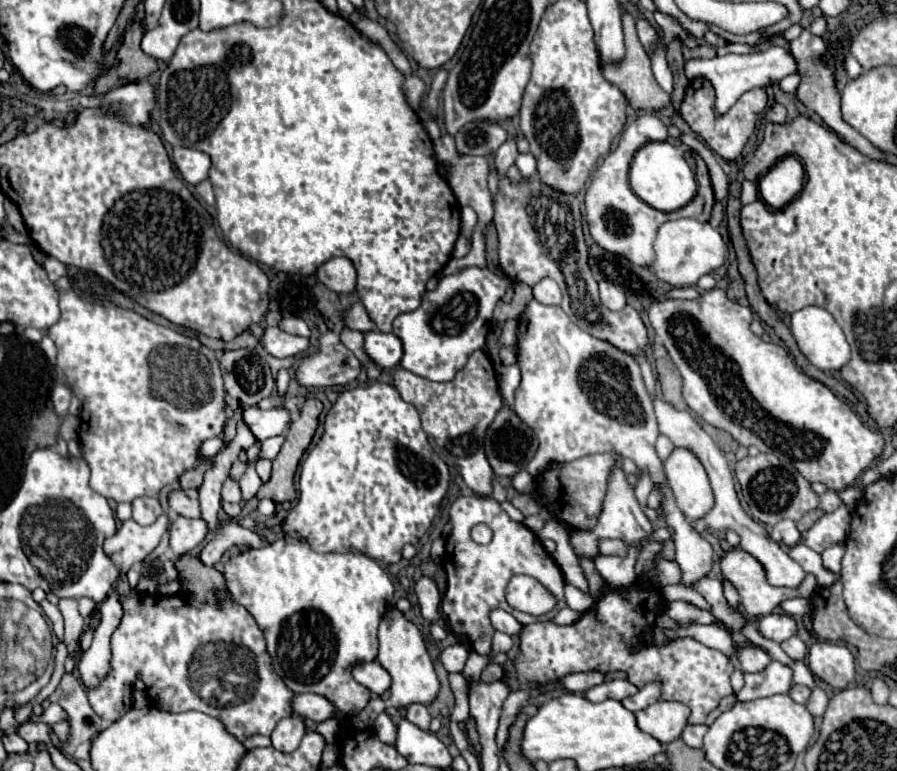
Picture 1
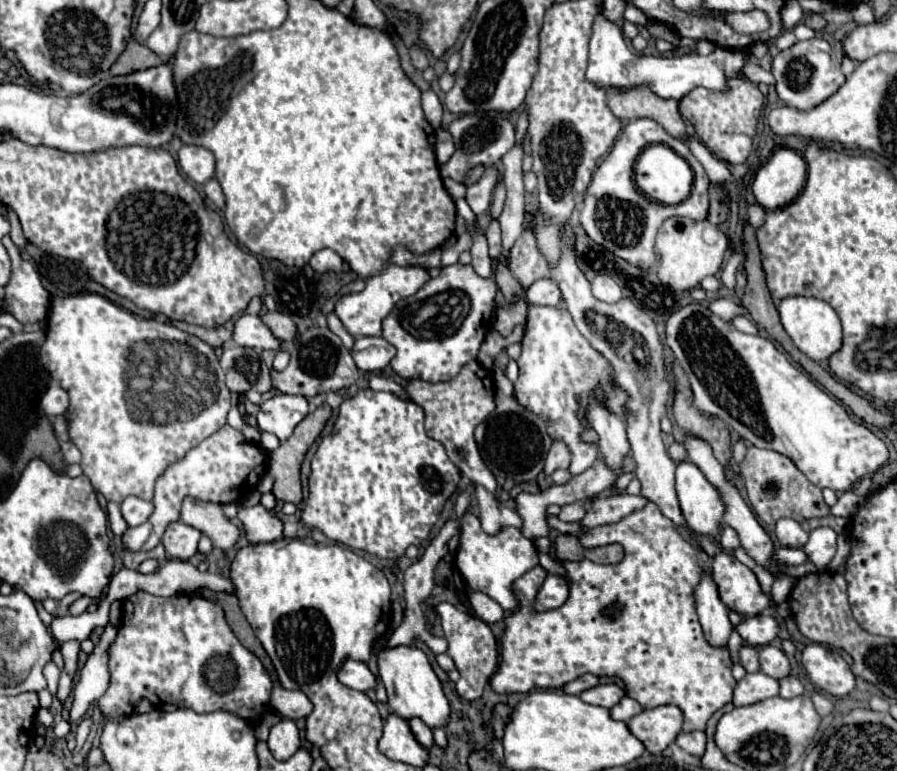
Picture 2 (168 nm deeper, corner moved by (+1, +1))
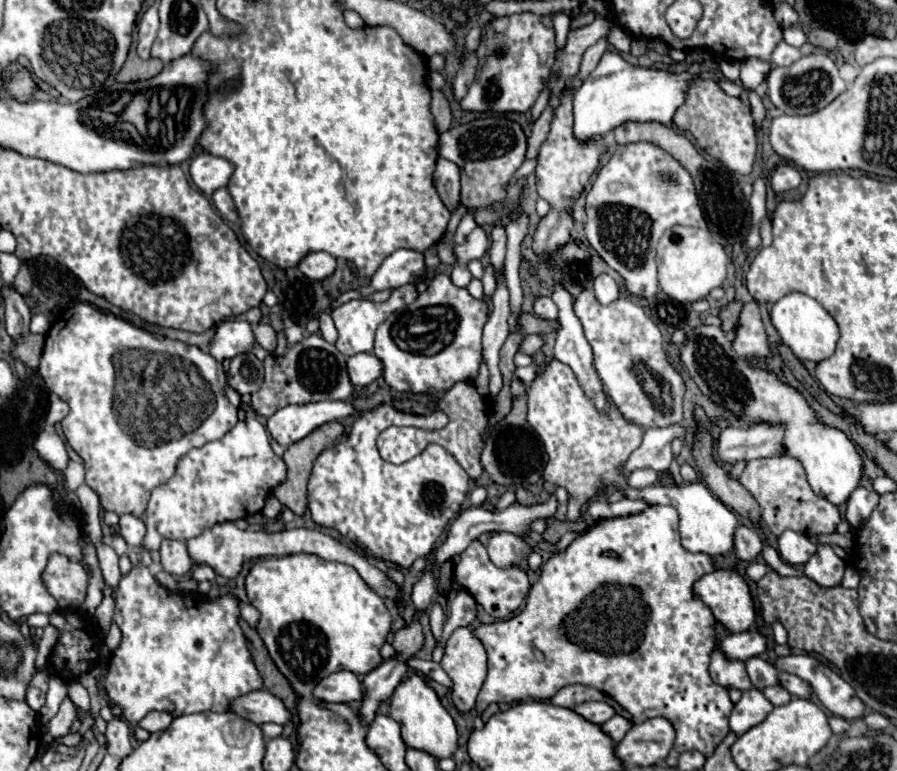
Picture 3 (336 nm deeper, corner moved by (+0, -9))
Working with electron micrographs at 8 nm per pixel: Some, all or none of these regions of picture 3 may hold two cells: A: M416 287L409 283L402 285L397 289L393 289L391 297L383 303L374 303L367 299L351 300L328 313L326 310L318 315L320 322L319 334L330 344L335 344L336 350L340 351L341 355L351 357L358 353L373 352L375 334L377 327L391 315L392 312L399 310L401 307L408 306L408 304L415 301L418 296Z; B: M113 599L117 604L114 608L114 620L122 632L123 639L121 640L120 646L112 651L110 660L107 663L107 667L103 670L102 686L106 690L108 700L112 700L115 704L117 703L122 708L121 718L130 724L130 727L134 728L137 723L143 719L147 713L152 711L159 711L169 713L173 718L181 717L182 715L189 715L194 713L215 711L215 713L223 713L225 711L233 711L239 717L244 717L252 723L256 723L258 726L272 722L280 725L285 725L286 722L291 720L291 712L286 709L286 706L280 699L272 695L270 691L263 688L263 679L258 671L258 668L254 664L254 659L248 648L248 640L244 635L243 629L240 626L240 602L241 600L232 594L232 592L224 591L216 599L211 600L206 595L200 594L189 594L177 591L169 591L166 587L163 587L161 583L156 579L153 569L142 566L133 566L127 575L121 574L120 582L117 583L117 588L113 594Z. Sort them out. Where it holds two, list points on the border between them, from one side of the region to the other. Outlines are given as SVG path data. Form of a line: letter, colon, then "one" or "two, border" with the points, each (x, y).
A: two, border (331, 313), (330, 316), (337, 332), (335, 343)
B: two, border (262, 688), (250, 690), (236, 696), (229, 703), (229, 710)

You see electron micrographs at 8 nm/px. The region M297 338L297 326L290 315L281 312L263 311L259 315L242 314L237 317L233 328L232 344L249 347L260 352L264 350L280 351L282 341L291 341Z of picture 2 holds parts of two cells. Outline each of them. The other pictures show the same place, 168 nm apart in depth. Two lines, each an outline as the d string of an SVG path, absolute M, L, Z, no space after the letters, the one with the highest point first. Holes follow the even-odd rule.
M263 311L261 320L281 342L297 338L297 326L290 315L281 312Z
M242 314L237 317L233 328L232 344L249 347L260 352L264 350L278 352L281 340L261 320L261 314Z

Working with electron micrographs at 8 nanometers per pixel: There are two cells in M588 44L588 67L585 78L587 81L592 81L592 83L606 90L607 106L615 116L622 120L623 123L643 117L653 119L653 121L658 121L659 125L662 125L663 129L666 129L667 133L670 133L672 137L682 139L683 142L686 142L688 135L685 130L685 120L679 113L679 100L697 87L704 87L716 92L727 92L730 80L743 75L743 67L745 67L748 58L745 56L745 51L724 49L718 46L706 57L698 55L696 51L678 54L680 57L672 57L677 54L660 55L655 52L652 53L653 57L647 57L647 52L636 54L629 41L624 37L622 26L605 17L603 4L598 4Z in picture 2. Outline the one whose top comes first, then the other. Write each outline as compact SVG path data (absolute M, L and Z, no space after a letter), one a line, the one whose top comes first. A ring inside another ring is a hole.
M598 4L598 10L595 14L592 34L590 37L589 51L588 51L588 67L586 69L585 78L587 81L592 81L597 86L606 90L606 87L620 87L628 88L639 85L647 85L659 97L665 99L677 99L685 97L692 89L697 87L704 87L711 91L727 92L730 80L736 79L743 75L743 67L748 57L745 56L745 51L737 49L724 49L716 46L712 53L707 56L701 56L696 51L687 54L678 54L680 57L672 57L677 54L660 55L653 52L653 57L647 57L648 53L636 54L631 48L629 41L624 37L622 26L615 21L611 21L605 17L603 12L603 4Z
M647 85L620 88L606 87L606 101L609 109L623 123L632 119L650 118L658 121L672 137L686 142L686 124L679 113L679 100L659 97Z

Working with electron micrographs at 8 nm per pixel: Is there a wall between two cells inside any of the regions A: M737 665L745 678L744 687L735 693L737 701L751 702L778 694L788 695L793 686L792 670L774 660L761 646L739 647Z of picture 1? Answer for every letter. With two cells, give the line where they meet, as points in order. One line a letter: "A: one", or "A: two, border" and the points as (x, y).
A: two, border (772, 658), (763, 670), (744, 673)

